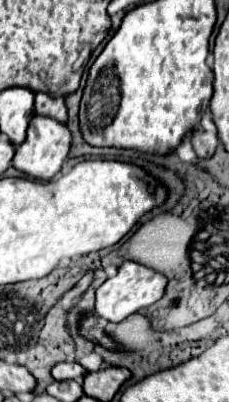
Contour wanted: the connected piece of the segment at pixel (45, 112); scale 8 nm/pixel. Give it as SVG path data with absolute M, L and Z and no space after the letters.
M38 92L34 102L36 102L36 116L48 116L48 118L56 118L58 122L66 122L68 112L64 106L64 98L52 98L44 92Z

